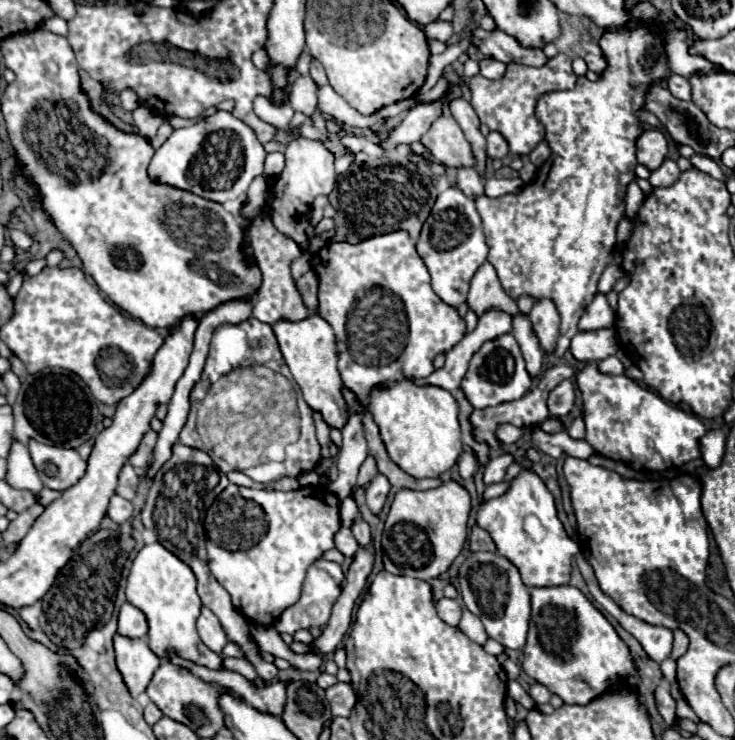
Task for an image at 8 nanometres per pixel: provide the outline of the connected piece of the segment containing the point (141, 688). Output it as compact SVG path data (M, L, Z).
M114 635L114 653L116 667L122 673L122 679L136 699L146 691L154 671L160 667L160 659L148 649L146 639L130 639L122 635Z

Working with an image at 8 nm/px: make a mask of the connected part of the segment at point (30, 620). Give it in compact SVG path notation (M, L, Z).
M36 603L36 605L30 605L30 607L20 609L20 617L22 617L22 621L24 621L30 629L38 627L38 617L40 617L40 615L42 615L42 603Z

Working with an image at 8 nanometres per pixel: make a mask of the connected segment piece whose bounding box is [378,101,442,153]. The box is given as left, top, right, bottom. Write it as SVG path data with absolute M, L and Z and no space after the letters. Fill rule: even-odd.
M440 101L432 103L432 105L418 105L414 109L408 111L408 115L404 117L404 121L388 133L386 139L382 139L378 145L384 149L384 151L394 151L396 145L402 145L402 143L414 143L414 141L420 141L420 137L430 129L432 121L436 121L436 117L442 115L442 105Z

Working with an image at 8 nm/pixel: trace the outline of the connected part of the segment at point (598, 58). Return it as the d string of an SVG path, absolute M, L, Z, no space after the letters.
M588 53L588 55L584 57L584 61L586 61L588 69L590 69L590 71L594 71L594 73L602 73L602 71L606 69L606 61L604 61L604 57L602 57L600 53L598 53L598 55Z

